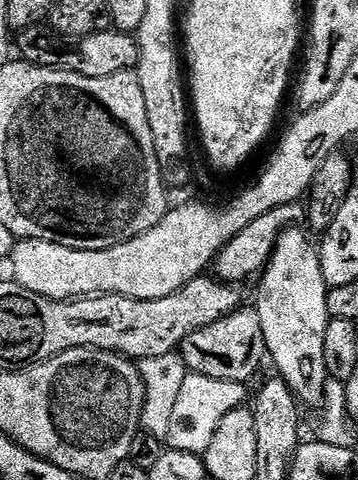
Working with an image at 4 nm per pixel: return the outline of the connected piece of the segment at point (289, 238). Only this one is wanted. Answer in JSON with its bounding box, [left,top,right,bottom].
[255,227,330,406]

